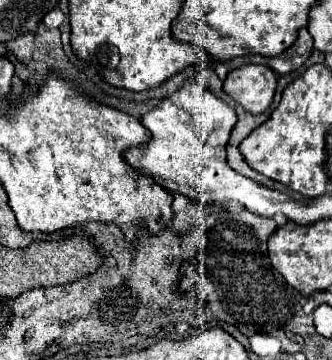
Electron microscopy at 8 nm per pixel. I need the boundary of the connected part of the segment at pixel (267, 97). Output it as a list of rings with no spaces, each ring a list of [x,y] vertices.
[[[247,64],[233,70],[223,84],[225,94],[239,102],[249,114],[263,114],[273,102],[275,88],[275,72],[271,72],[269,66],[257,64]]]

